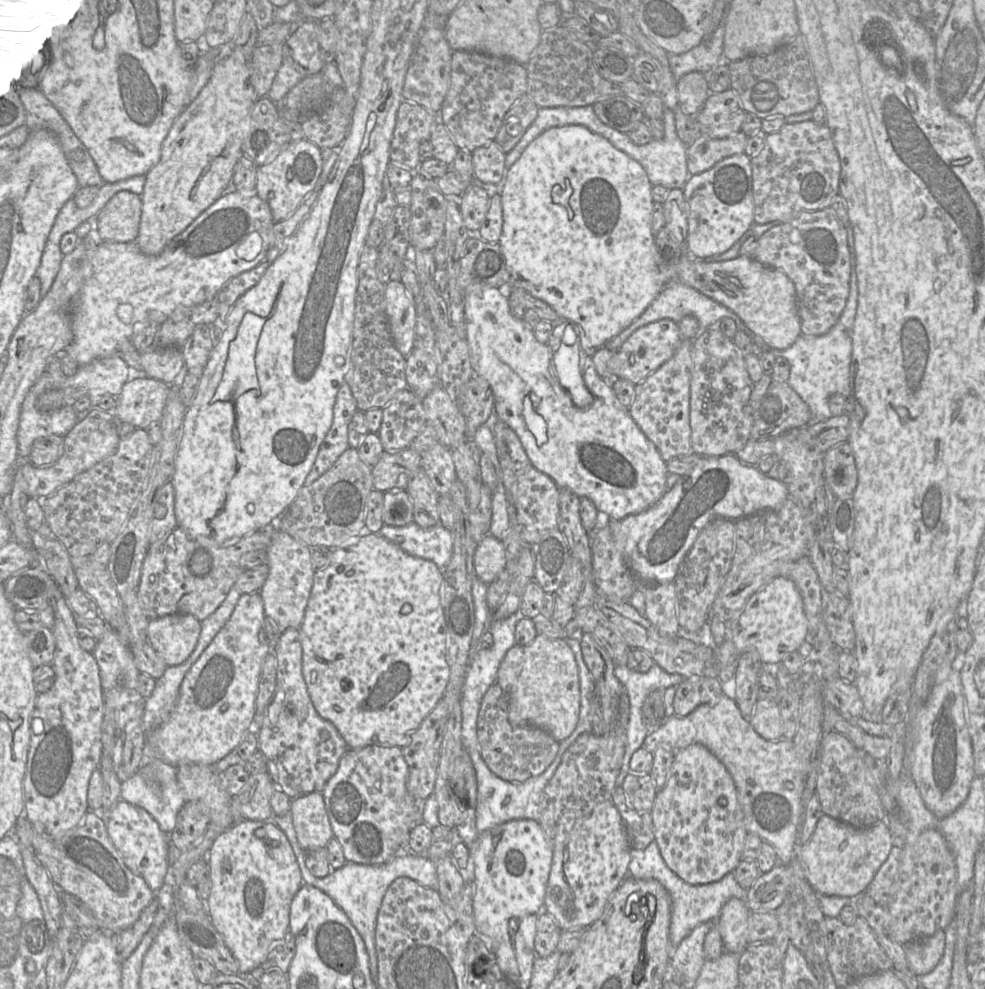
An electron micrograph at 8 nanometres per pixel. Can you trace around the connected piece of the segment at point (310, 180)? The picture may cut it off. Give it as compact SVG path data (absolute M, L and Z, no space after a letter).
M307 139L291 141L267 163L257 169L257 195L266 201L275 222L286 219L296 211L303 200L313 191L322 173L322 150Z

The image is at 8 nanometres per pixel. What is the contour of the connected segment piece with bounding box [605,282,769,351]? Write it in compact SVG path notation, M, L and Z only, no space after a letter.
M669 282L668 284L666 284L663 290L652 301L648 308L621 333L609 340L605 346L612 351L616 351L638 328L645 326L651 322L668 318L678 323L683 319L683 317L687 315L692 315L697 318L700 324L700 331L701 329L706 329L710 326L716 325L721 318L730 318L734 320L737 328L744 331L753 340L754 343L761 346L764 351L769 351L769 345L766 344L763 338L758 336L748 326L746 326L741 318L731 309L711 299L710 297L699 292L693 287L681 282Z

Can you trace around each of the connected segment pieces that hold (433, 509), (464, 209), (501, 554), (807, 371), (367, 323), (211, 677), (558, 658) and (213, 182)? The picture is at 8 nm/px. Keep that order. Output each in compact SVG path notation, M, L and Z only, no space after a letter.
M423 470L415 474L406 491L413 504L414 522L418 526L430 528L440 524L439 495L433 489Z
M475 182L462 194L459 206L463 223L468 230L479 230L490 205L490 197L478 182Z
M490 533L479 542L474 553L474 573L484 583L492 583L505 570L505 545Z
M847 225L847 243L850 253L851 275L850 291L846 305L837 323L823 335L803 335L781 353L771 350L776 357L784 357L790 364L790 376L787 383L809 406L813 421L825 421L832 417L828 399L832 394L851 396L851 356L853 348L853 328L858 307L858 281L856 274L856 253L852 226Z
M367 238L358 265L358 286L355 299L354 326L352 334L351 363L345 375L357 401L359 411L372 408L383 409L396 393L407 388L406 357L394 344L386 312L386 284L377 276L379 247Z
M259 592L244 593L240 595L229 620L185 674L179 688L176 704L168 719L156 729L154 729L151 733L146 734L146 759L160 759L163 762L175 767L183 763L197 763L214 766L218 761L228 755L240 744L247 732L252 731L254 727L255 702L258 692L261 667L265 656L271 652L269 640L265 633L265 616L264 605Z
M537 634L527 645L515 644L501 661L496 683L508 697L508 720L511 724L538 727L558 742L575 730L580 713L579 672L565 639Z
M231 48L226 56L218 59L207 84L184 107L172 124L162 143L159 161L146 173L141 193L142 211L137 246L147 255L156 255L195 218L207 209L219 196L232 186L234 166L242 153L241 144L248 130L251 110L258 100L251 83L250 58L240 50Z

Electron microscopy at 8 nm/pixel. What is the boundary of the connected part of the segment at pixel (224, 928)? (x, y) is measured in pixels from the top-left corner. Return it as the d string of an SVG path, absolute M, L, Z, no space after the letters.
M243 820L219 834L213 841L206 860L212 888L206 903L216 930L235 958L239 972L250 973L261 966L271 948L289 931L292 900L304 880L299 863L285 833L273 820Z

